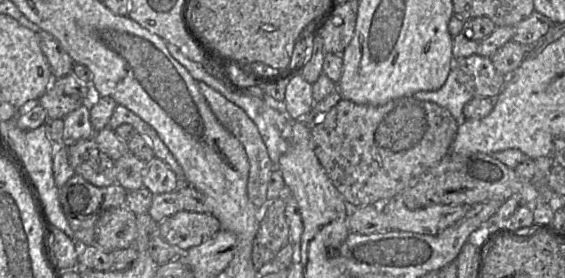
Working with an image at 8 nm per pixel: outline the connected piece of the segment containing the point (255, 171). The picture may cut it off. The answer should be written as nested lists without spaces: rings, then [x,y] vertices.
[[[197,82],[198,88],[204,98],[206,99],[211,111],[216,116],[218,121],[233,134],[243,145],[250,164],[249,176],[247,182],[247,194],[249,200],[257,209],[265,209],[268,204],[267,188],[271,177],[271,174],[276,169],[275,164],[269,157],[267,147],[263,141],[263,138],[258,130],[257,125],[246,114],[246,112],[227,100],[219,92],[212,89],[204,82]]]

